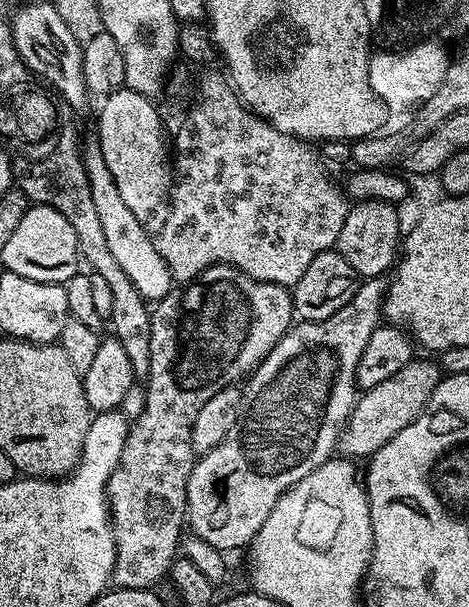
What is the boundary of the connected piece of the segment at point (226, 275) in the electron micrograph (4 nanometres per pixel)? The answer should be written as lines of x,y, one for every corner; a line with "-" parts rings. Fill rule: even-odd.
209,266
199,273
194,282
173,288
164,298
154,303
151,310
151,339
149,340
149,352
151,353
151,367
145,379
147,399
145,408
139,418
130,423
125,448
121,448
121,458
117,460
117,466
107,480
107,507
111,509
111,531
115,537
115,567
111,573
111,582
120,590
149,590
158,587
158,582
168,577
171,563
177,557
177,551
181,546
179,532
185,528
185,515
187,513
187,481
191,475
191,469
195,466
197,455
191,446
193,436
193,420
197,420
197,412
205,408
205,403
212,396
217,396
226,386
234,386
245,375
248,375
273,347
282,339
284,334
293,325
293,294
288,287
258,282
253,280
245,272
241,272
235,266

